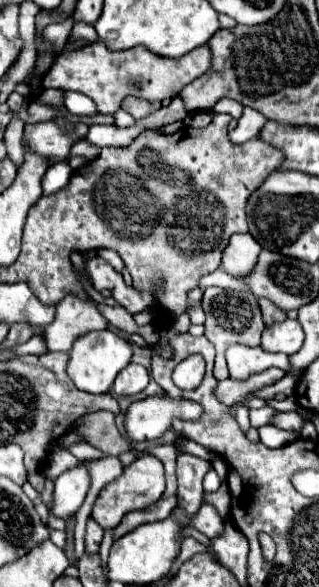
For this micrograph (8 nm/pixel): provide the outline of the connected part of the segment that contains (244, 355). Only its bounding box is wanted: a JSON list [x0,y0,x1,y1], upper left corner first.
[226,346,290,380]

